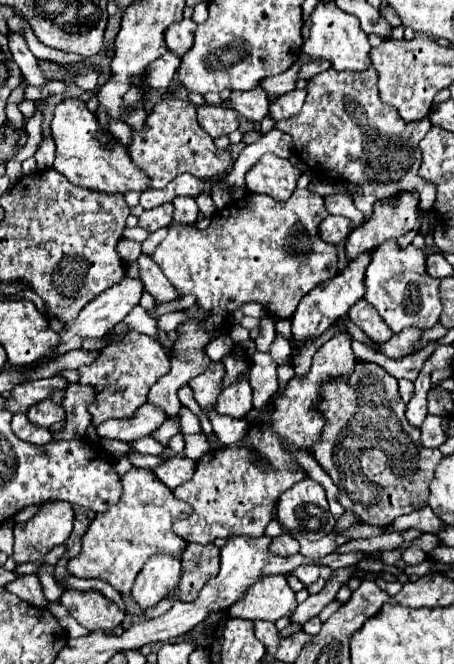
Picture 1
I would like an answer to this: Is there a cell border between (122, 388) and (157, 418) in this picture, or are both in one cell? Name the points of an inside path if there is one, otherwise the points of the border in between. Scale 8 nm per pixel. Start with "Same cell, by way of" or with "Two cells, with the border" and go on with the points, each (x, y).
Two cells, with the border (96, 426), (99, 426), (103, 421), (111, 419), (120, 421), (124, 418), (129, 418), (141, 405), (147, 402)

